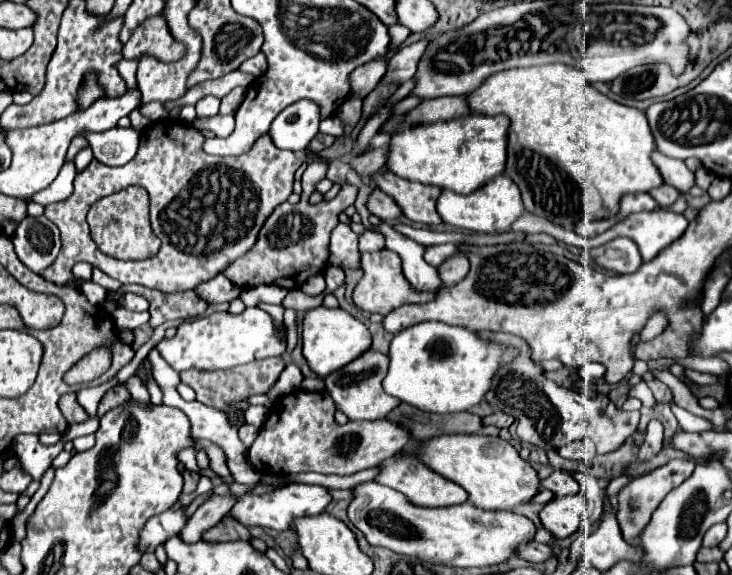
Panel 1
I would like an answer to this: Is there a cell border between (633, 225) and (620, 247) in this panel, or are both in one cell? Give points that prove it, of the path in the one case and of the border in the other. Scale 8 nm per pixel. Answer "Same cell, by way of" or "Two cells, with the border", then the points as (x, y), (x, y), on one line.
Two cells, with the border (604, 244), (618, 236), (631, 238), (638, 245), (643, 262)

